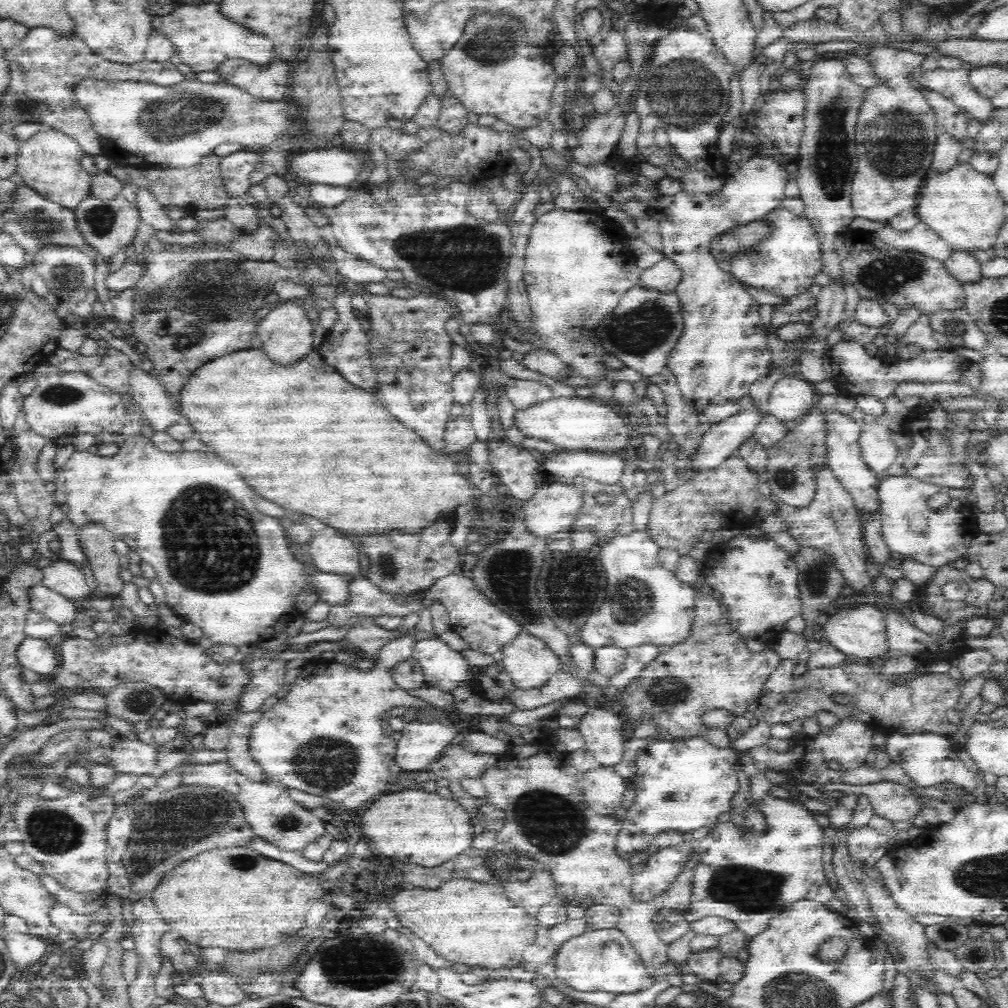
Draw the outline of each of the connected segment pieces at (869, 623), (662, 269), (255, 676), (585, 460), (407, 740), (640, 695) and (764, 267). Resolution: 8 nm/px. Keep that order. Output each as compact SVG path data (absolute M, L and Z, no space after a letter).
M854 600L852 608L842 608L836 614L828 614L828 624L822 630L824 638L830 640L840 652L844 652L852 660L864 660L872 662L882 656L888 656L888 630L886 630L886 618L884 614L874 606L862 606Z
M660 256L660 260L656 264L642 270L638 288L654 290L660 294L674 294L678 282L680 282L680 270L676 268L676 264L672 260Z
M280 654L274 658L260 658L252 662L252 682L242 696L242 714L254 712L266 702L266 698L280 696L286 690L286 666L288 662Z
M556 450L546 462L544 468L562 478L592 478L602 486L620 482L624 472L622 452L600 452L600 450Z
M408 722L406 728L396 736L398 744L394 764L404 776L426 772L446 754L456 734L456 728L448 728L438 722Z
M696 592L696 608L688 634L672 644L668 652L660 652L644 672L620 692L620 702L628 712L628 718L636 724L654 718L662 734L674 734L676 740L692 738L692 734L704 734L716 746L728 748L730 738L728 730L712 726L706 722L708 712L722 710L730 716L744 716L754 702L760 698L760 692L770 678L770 674L784 660L764 646L762 650L750 650L746 638L732 628L726 614L720 612L720 604L714 596Z
M776 210L766 218L770 218L776 224L776 230L768 238L768 242L764 242L758 248L758 254L748 254L732 262L732 274L746 288L764 290L764 292L770 292L774 300L788 302L792 298L808 294L810 286L814 284L814 276L822 272L820 244L808 218L792 216L788 210Z

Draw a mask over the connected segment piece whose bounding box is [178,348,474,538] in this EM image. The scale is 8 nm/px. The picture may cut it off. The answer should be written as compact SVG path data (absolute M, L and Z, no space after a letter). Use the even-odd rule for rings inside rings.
M252 348L252 350L236 350L230 354L224 354L222 358L216 358L212 362L206 362L204 366L196 368L186 380L184 386L178 394L178 412L182 414L182 420L188 422L194 430L194 434L198 434L198 438L212 446L214 452L224 458L228 464L232 464L240 478L246 480L246 484L262 498L282 506L284 510L292 510L292 512L302 512L308 514L312 518L322 520L322 524L330 526L332 530L340 532L340 534L348 534L348 536L362 536L364 530L404 530L404 528L412 528L420 530L422 526L426 528L428 522L432 522L432 518L436 518L436 514L446 512L446 510L454 510L460 504L466 504L468 500L472 500L472 492L474 486L468 482L468 478L460 476L452 464L450 458L440 458L438 454L432 454L432 450L428 448L428 444L424 444L424 440L418 438L416 432L412 432L412 428L406 428L404 424L400 424L378 400L372 392L360 390L356 386L352 386L348 380L342 378L340 372L334 370L334 366L330 366L324 360L324 354L320 350L310 350L304 358L300 358L300 362L292 364L292 366L282 366L282 364L274 364L272 358L262 350L262 348Z

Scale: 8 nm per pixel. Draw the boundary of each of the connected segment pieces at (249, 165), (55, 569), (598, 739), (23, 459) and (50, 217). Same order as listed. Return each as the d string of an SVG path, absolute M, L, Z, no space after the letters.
M240 150L236 154L230 154L228 158L222 158L220 162L220 170L222 170L222 180L226 186L226 192L230 194L230 198L234 196L244 196L250 186L252 186L252 172L254 166L258 162L256 152L250 150Z
M62 558L42 566L42 586L58 592L66 600L86 600L90 594L88 582L82 574L82 566L72 562L64 562Z
M594 708L582 716L580 726L576 728L586 740L584 750L594 756L600 768L614 768L622 762L628 740L624 740L622 720L618 714L606 708Z
M24 430L20 432L16 438L14 438L14 444L16 444L16 464L12 470L8 470L10 478L12 478L12 484L14 484L14 494L18 496L18 502L20 502L20 510L26 514L26 520L32 524L32 530L36 534L46 534L52 530L52 522L50 522L50 512L54 508L54 498L52 494L46 490L44 486L44 480L38 476L36 472L36 460L42 452L42 448L48 444L48 440L44 436L38 436L30 430Z
M20 188L18 202L14 204L14 208L12 208L10 212L6 212L6 214L2 214L2 216L6 216L6 226L4 226L2 230L10 232L10 234L14 236L14 240L16 240L28 254L32 254L32 256L34 256L36 248L42 246L44 242L56 242L56 244L72 246L72 248L78 248L78 250L86 252L86 254L94 260L94 264L98 266L98 270L100 270L100 278L98 278L98 300L100 300L102 304L106 304L108 300L112 300L112 298L106 294L106 292L110 292L110 290L106 290L106 286L104 286L106 278L110 276L110 268L108 268L108 266L110 266L110 260L98 258L98 256L94 254L92 246L90 246L90 244L82 238L82 234L76 230L74 210L68 210L68 208L56 204L56 202L50 202L50 200L46 200L44 196L36 194L36 192L30 190L30 188Z

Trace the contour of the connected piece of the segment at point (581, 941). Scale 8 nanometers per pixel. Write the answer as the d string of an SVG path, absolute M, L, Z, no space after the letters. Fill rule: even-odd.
M618 926L588 930L580 936L568 938L556 954L556 976L578 992L614 992L620 996L644 992L654 986L644 958L640 958L632 940Z

